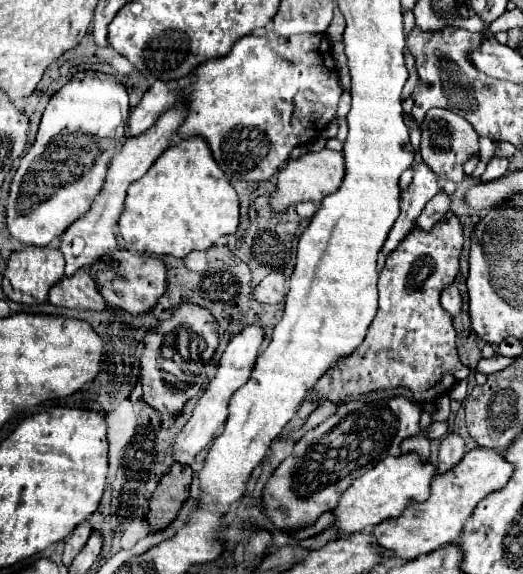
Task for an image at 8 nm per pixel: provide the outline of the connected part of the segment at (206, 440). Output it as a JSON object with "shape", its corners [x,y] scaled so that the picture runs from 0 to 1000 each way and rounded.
{"shape":[[[491,563],[468,570],[457,584],[449,584],[449,587],[438,594],[438,601],[434,601],[434,608],[430,608],[430,615],[426,615],[426,622],[423,622],[423,629],[419,629],[419,639],[415,639],[415,650],[411,650],[407,664],[396,671],[392,685],[388,685],[384,695],[377,699],[377,706],[373,706],[373,713],[369,713],[369,720],[365,720],[358,740],[354,740],[354,744],[342,751],[342,758],[335,761],[331,789],[354,786],[354,789],[361,789],[361,793],[377,793],[388,779],[396,779],[396,775],[407,768],[415,747],[419,747],[419,744],[430,737],[430,730],[434,730],[438,695],[442,695],[446,685],[449,685],[461,671],[468,671],[468,667],[476,664],[476,657],[480,657],[480,643],[488,639],[488,625],[491,625],[491,611],[495,611],[499,598],[503,598],[503,577],[499,577],[499,570],[495,570]]]}

